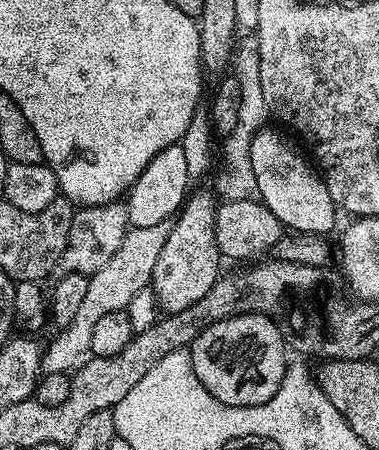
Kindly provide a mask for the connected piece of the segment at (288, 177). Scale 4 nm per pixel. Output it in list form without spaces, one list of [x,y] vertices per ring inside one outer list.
[[[266,128],[251,140],[251,168],[255,168],[255,184],[259,184],[259,200],[280,220],[282,227],[303,234],[328,235],[329,229],[337,222],[339,211],[327,192],[325,179],[321,177],[316,165],[303,153],[302,147],[288,138],[288,133],[280,134],[277,130]]]

